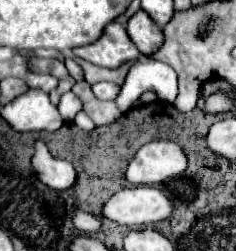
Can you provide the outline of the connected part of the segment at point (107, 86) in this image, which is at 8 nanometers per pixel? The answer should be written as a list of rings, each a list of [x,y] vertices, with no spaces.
[[[98,82],[98,84],[92,86],[92,92],[98,100],[114,100],[116,94],[120,92],[120,88],[112,82]]]

